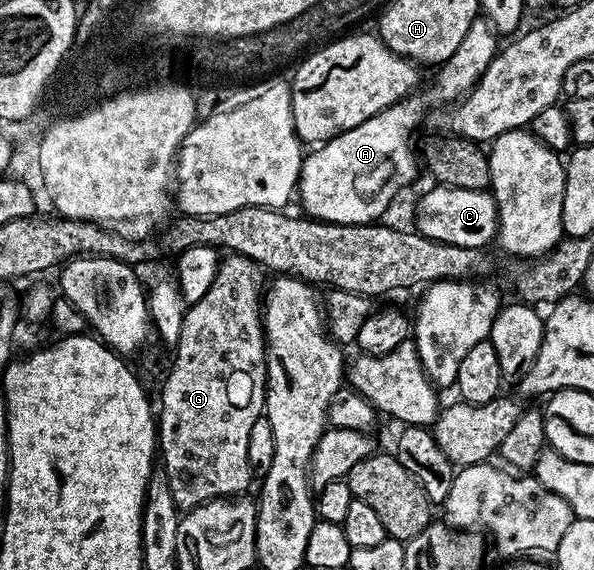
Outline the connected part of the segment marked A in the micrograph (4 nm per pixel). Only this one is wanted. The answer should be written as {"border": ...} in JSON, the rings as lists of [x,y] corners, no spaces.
{"border":[[[479,16],[474,19],[472,28],[468,28],[468,36],[460,40],[460,48],[452,52],[452,56],[446,62],[437,67],[438,75],[434,78],[434,86],[426,91],[409,94],[407,98],[401,98],[396,104],[384,108],[376,116],[364,120],[356,128],[346,130],[335,138],[329,138],[327,142],[321,143],[317,148],[305,155],[302,160],[302,170],[298,173],[298,185],[296,187],[297,197],[302,197],[302,206],[307,215],[320,222],[332,222],[336,225],[364,225],[366,223],[377,223],[382,217],[386,206],[400,189],[411,185],[419,177],[420,158],[414,155],[410,147],[410,130],[414,130],[422,122],[429,106],[442,106],[453,104],[469,94],[473,86],[478,83],[478,77],[488,68],[488,64],[494,59],[500,49],[499,35],[485,17]]]}

